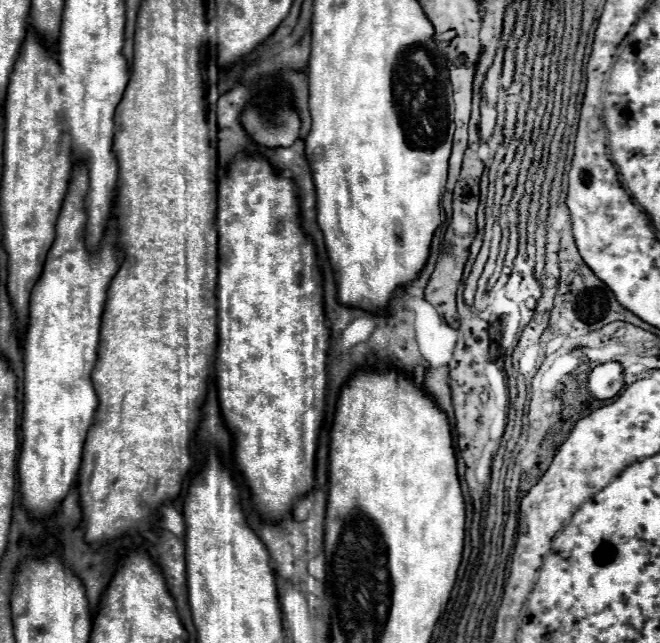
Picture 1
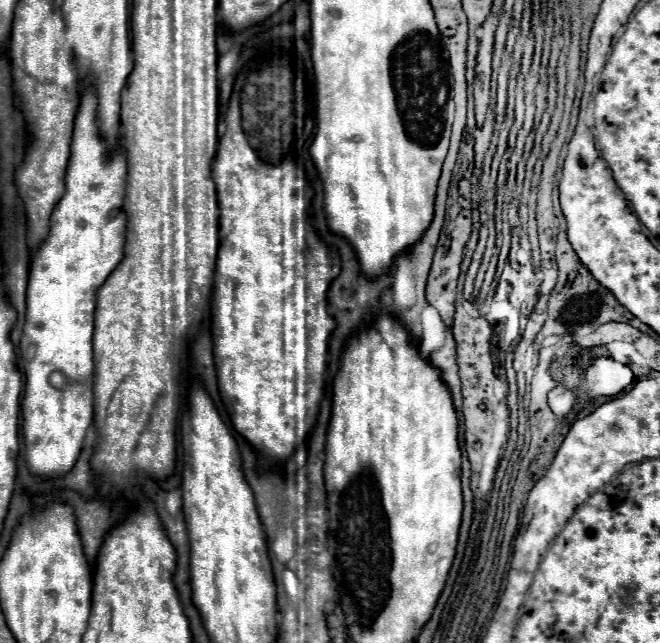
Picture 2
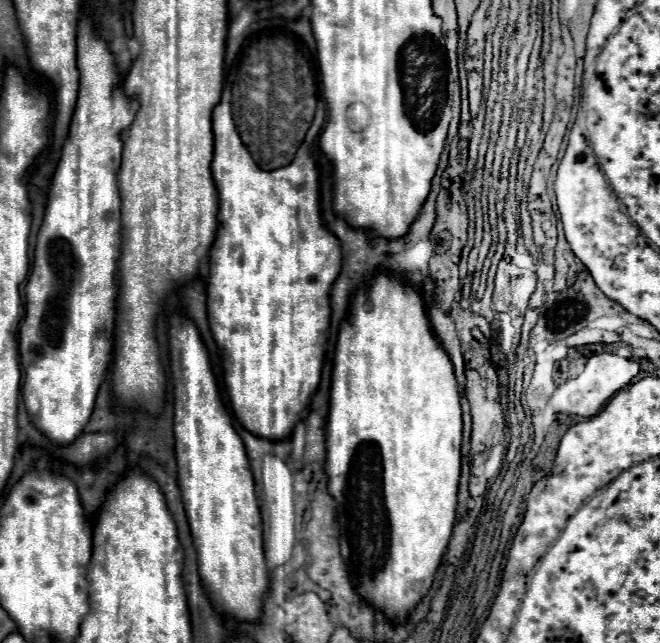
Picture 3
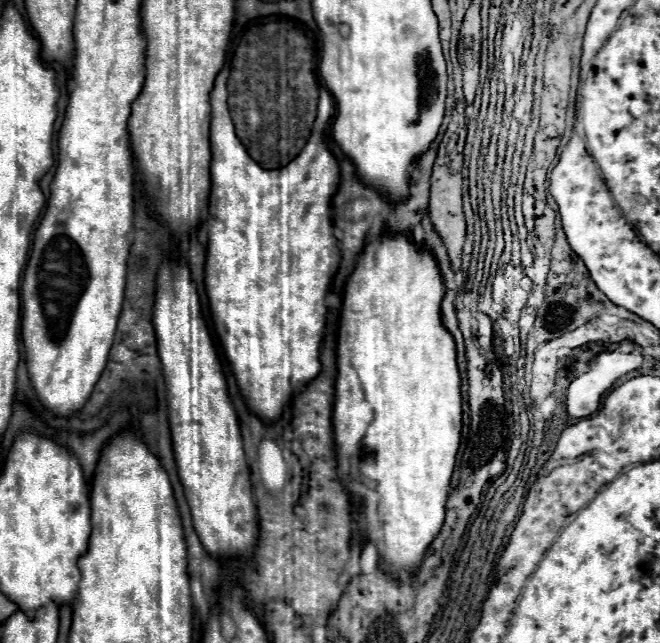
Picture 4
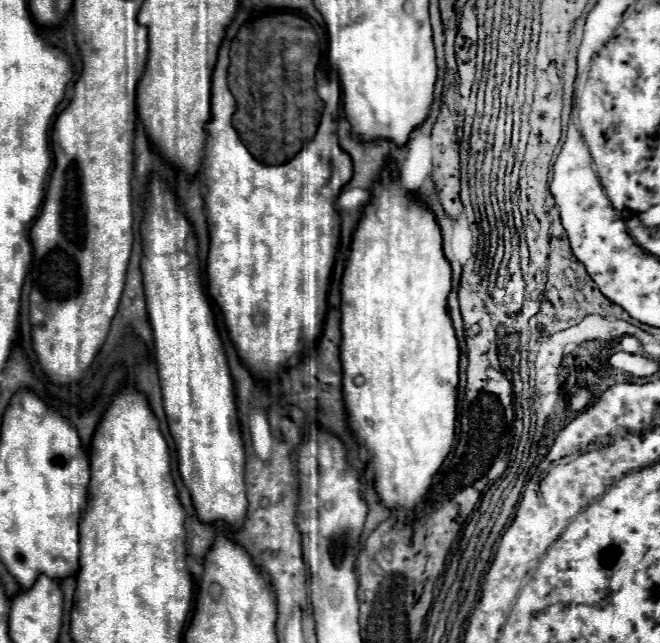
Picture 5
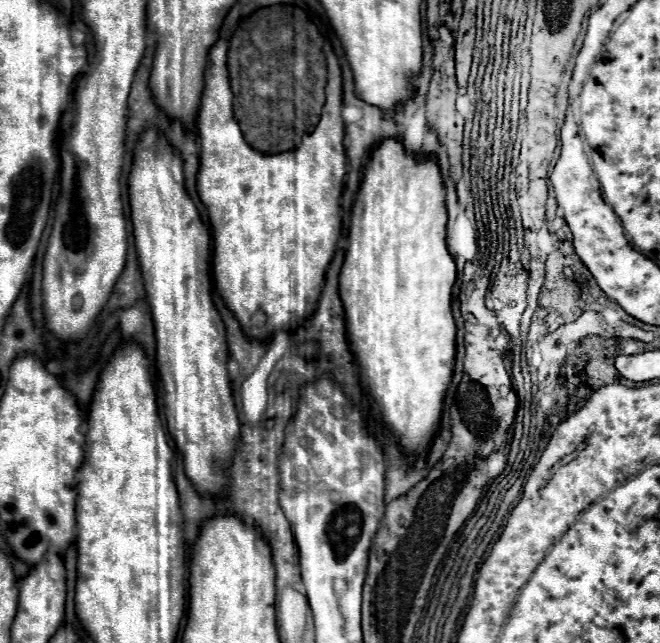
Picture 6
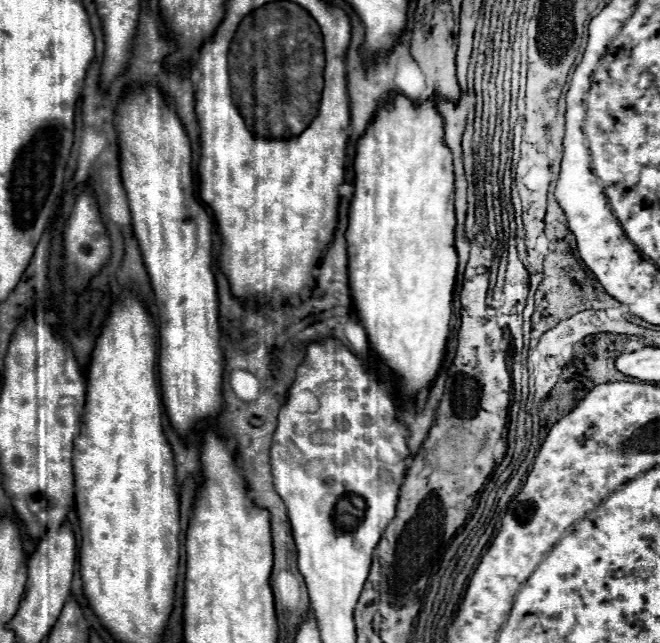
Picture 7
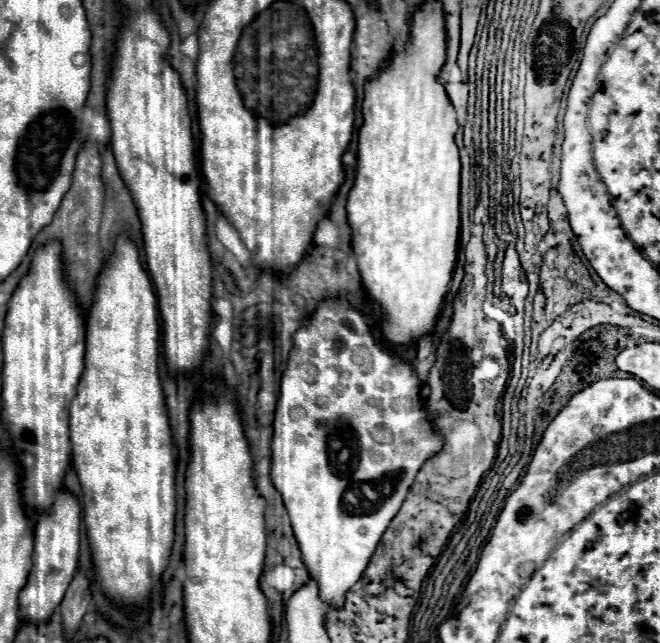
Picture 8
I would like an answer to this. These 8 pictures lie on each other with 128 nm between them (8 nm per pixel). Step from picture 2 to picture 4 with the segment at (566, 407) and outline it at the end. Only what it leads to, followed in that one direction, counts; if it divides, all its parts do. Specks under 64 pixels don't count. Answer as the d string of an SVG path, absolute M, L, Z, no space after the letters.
M602 352L594 358L592 370L578 376L566 390L568 414L584 418L599 410L604 394L611 389L614 380L642 366L638 352Z

